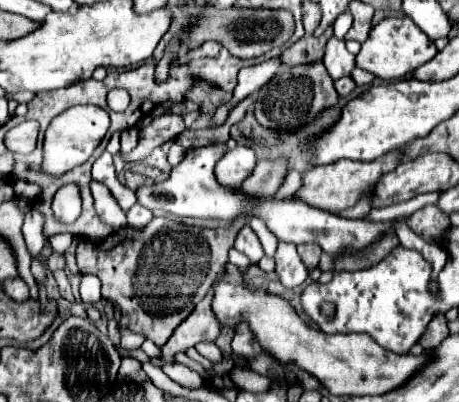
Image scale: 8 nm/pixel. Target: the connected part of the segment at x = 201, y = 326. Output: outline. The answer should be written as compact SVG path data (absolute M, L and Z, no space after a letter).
M211 291L205 295L205 299L195 307L195 311L175 329L171 339L161 347L161 357L153 357L153 365L171 365L175 363L175 355L187 351L189 347L195 347L197 343L215 343L219 337L221 327L215 315L211 313Z

